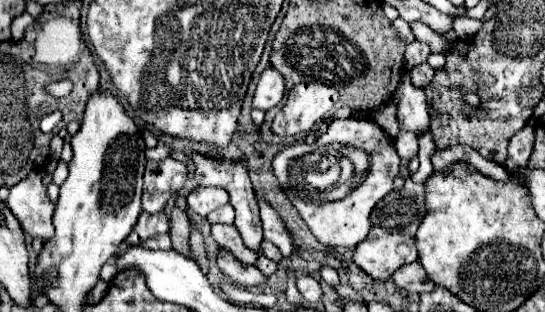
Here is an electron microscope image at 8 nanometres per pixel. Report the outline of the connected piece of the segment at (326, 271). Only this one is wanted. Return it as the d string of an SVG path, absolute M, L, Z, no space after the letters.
M324 264L324 266L320 266L320 270L318 270L318 274L320 274L320 278L326 282L326 284L330 284L330 286L334 286L334 284L338 284L338 272L332 268L332 266L328 266L328 264Z

